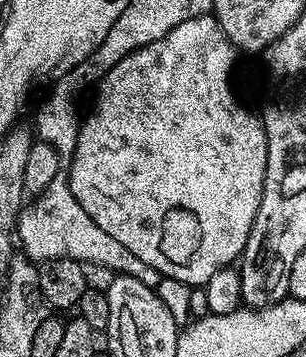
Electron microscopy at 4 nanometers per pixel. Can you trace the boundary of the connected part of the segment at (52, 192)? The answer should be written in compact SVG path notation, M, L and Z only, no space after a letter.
M59 177L43 189L37 196L38 201L38 227L19 226L16 231L17 238L22 238L22 247L26 250L26 255L34 259L35 264L46 263L50 259L76 259L83 265L95 263L98 267L107 267L110 273L119 275L137 274L144 285L158 289L161 283L164 283L164 277L152 265L144 265L140 257L130 255L116 237L108 237L88 213L80 206L80 201L72 197L72 189L65 178Z

